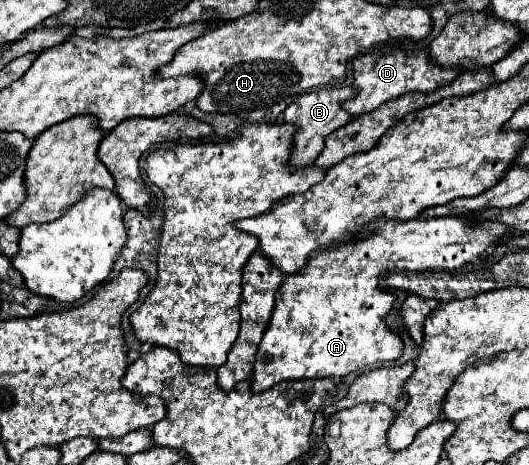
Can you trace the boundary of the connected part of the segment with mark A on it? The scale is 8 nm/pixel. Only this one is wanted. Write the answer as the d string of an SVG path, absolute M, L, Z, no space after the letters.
M448 216L448 218L430 218L430 220L408 220L408 222L378 222L378 226L370 226L374 230L374 234L370 234L368 238L364 238L362 242L354 242L354 244L346 244L346 246L338 246L338 250L322 250L322 254L314 254L314 262L310 262L310 266L306 266L306 270L302 270L302 274L294 274L294 278L286 278L278 292L276 292L276 306L274 306L274 312L272 312L272 318L270 318L270 324L264 332L264 338L260 342L260 348L256 352L256 362L254 362L254 372L252 372L252 392L254 394L260 394L264 390L270 390L274 384L282 382L282 380L314 380L314 378L334 378L334 380L340 380L344 376L348 376L350 372L356 372L356 370L362 370L366 366L374 366L378 362L394 362L402 356L402 340L398 334L394 334L388 326L386 326L386 318L392 310L392 304L394 304L394 296L386 290L386 286L382 286L382 278L388 274L388 268L408 268L408 270L426 270L428 266L438 266L438 270L458 270L462 268L464 264L480 264L482 258L490 256L494 252L494 244L504 236L508 234L510 230L502 224L490 224L490 222L478 222L476 226L472 222L468 222L466 218L454 218L454 216Z

